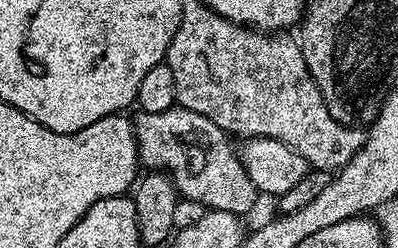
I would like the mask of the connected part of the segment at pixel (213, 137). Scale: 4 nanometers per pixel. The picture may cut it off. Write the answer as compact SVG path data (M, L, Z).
M175 105L163 113L141 113L138 116L135 119L135 130L140 162L144 166L146 163L146 168L160 169L172 175L180 198L199 201L205 208L215 211L242 213L241 211L252 209L253 202L259 199L257 186L247 175L247 169L238 148L237 151L233 148L234 140L219 125L180 105Z

